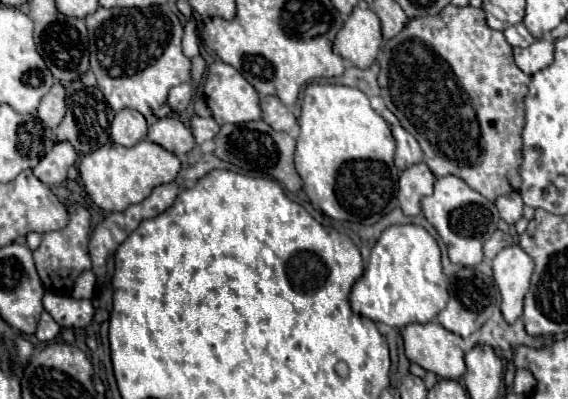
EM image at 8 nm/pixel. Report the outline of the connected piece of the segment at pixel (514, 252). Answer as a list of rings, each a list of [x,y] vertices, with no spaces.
[[[508,246],[492,260],[492,270],[502,296],[502,314],[506,322],[514,322],[522,316],[522,302],[530,289],[534,260],[520,246]]]

